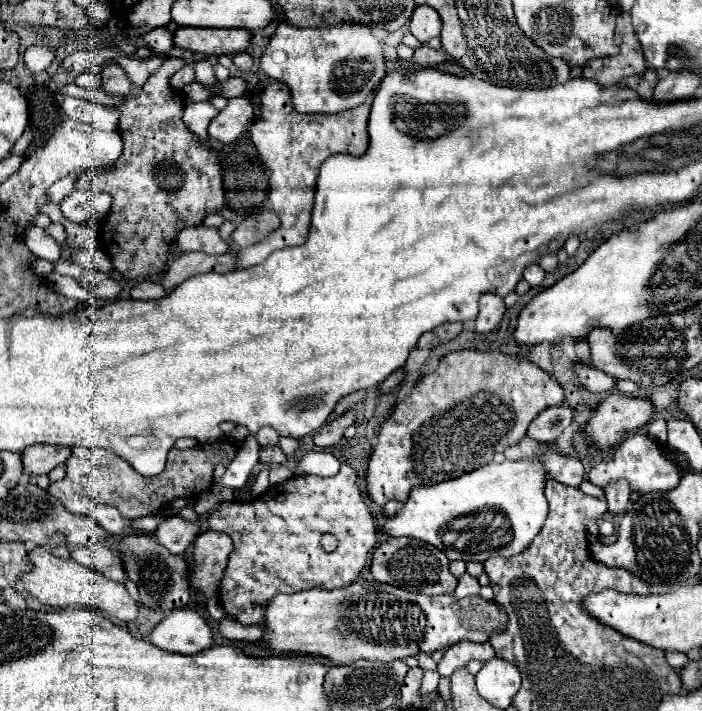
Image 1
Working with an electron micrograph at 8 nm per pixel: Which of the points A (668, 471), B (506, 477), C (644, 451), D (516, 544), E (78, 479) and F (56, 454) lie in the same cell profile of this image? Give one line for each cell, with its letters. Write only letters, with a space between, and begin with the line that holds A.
A C
B D
E
F

